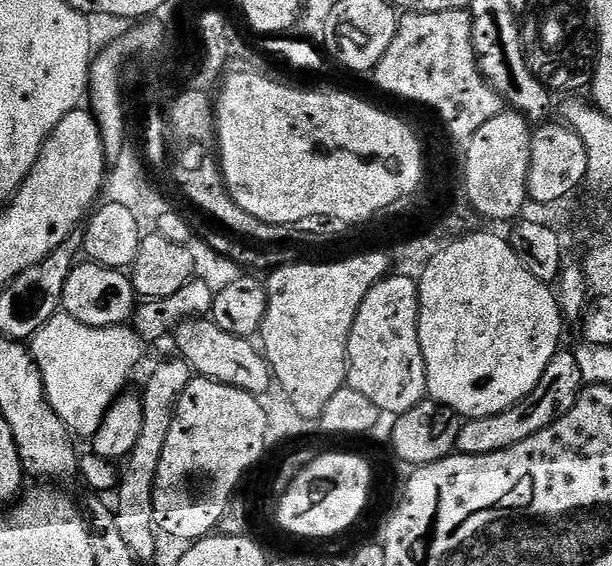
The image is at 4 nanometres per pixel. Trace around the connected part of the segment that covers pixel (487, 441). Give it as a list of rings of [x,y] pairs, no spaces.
[[[558,350],[547,362],[547,370],[543,370],[543,378],[517,404],[513,404],[505,412],[491,414],[474,420],[466,419],[459,430],[456,451],[463,456],[482,456],[495,454],[499,450],[507,450],[527,438],[531,434],[539,434],[547,426],[551,426],[565,412],[570,412],[577,404],[577,397],[585,384],[583,374],[579,370],[579,362],[572,351]]]

